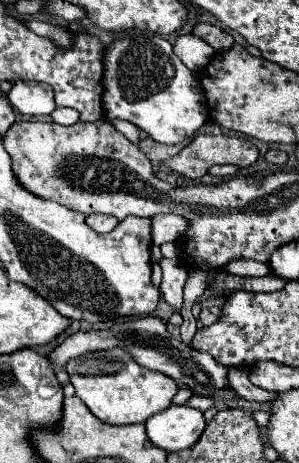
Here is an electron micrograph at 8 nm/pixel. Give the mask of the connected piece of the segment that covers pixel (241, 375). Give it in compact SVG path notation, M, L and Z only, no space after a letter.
M228 366L228 382L230 388L240 394L246 400L256 400L256 402L270 402L272 398L276 398L276 392L268 392L262 390L258 386L254 386L248 378L248 368L238 368L238 366Z

